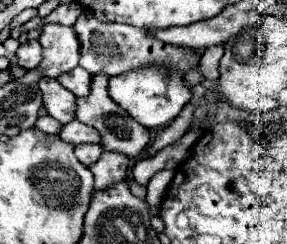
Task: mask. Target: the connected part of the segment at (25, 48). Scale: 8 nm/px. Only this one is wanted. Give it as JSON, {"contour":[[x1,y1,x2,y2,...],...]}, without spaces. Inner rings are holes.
{"contour":[[28,40,24,44,20,44,18,52,16,52,16,66,24,68,24,70,32,70,40,64,40,42,38,40]]}

